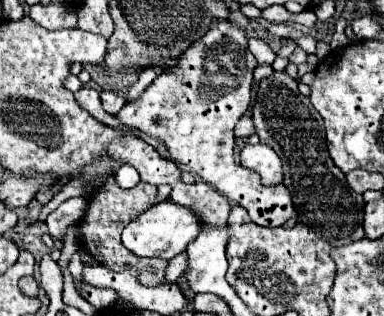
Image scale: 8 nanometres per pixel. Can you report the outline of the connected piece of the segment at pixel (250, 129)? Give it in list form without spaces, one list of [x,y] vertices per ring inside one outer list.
[[[248,110],[248,114],[240,120],[240,124],[236,126],[236,136],[240,136],[240,138],[248,138],[250,134],[254,134],[254,126],[252,126],[252,120],[250,120],[250,110]]]

